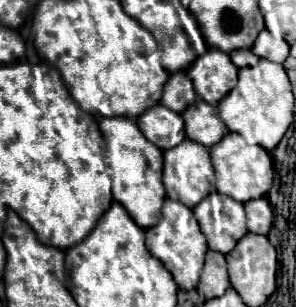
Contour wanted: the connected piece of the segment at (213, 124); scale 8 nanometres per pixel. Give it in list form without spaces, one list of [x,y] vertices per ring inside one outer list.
[[[202,99],[190,105],[182,113],[182,119],[186,127],[186,137],[206,147],[212,147],[214,143],[218,143],[228,131],[218,115],[218,109]]]

